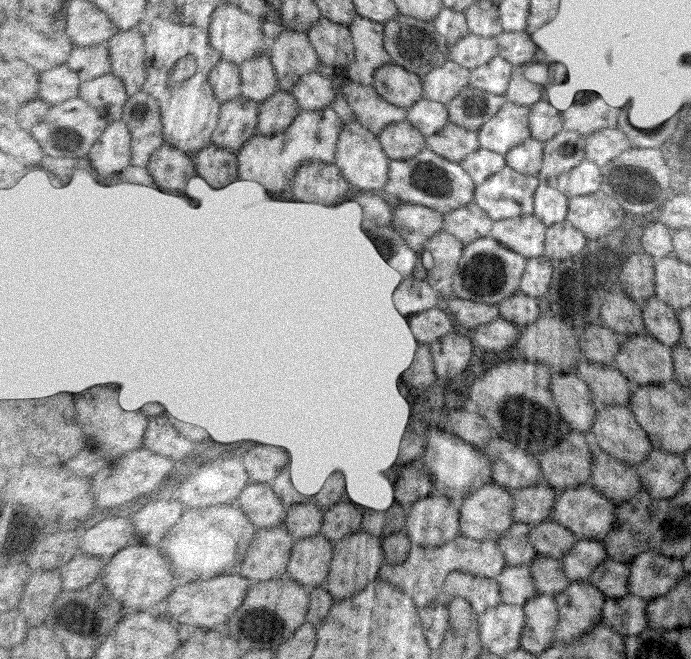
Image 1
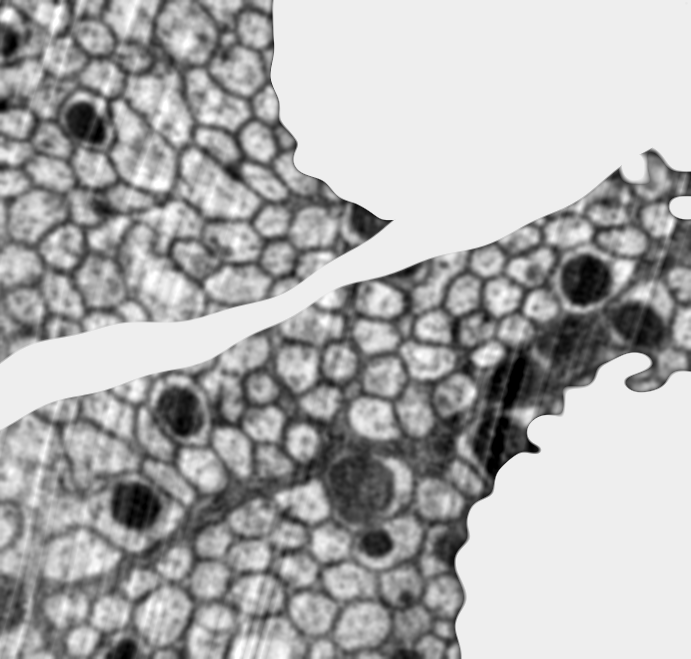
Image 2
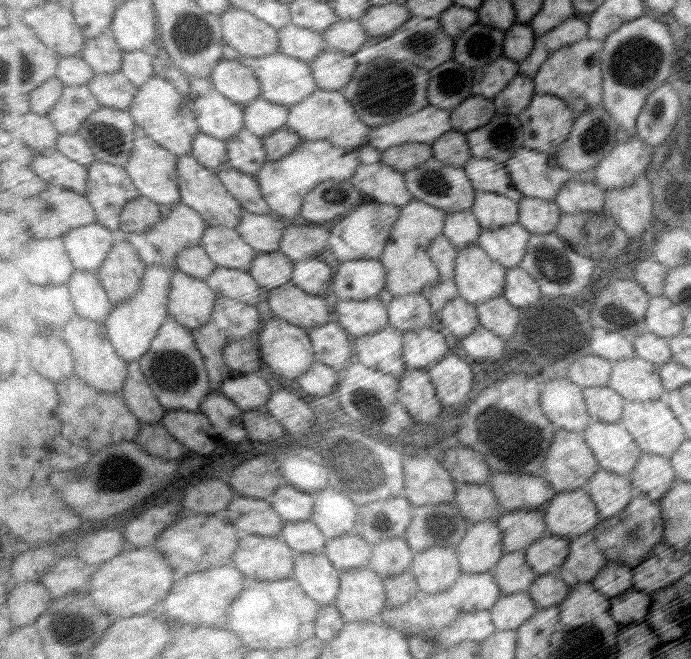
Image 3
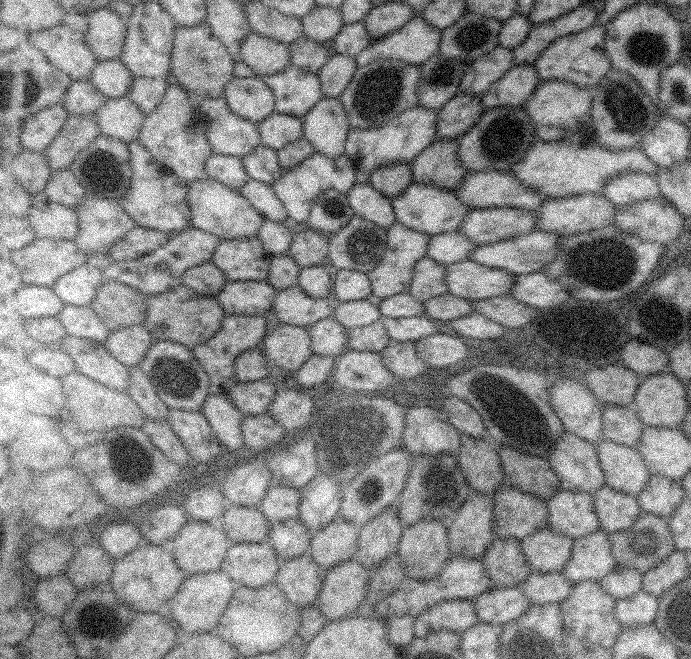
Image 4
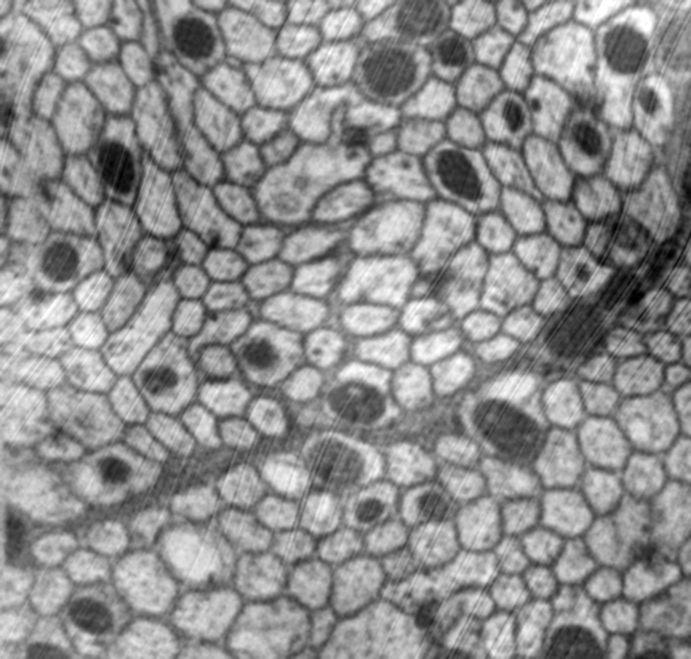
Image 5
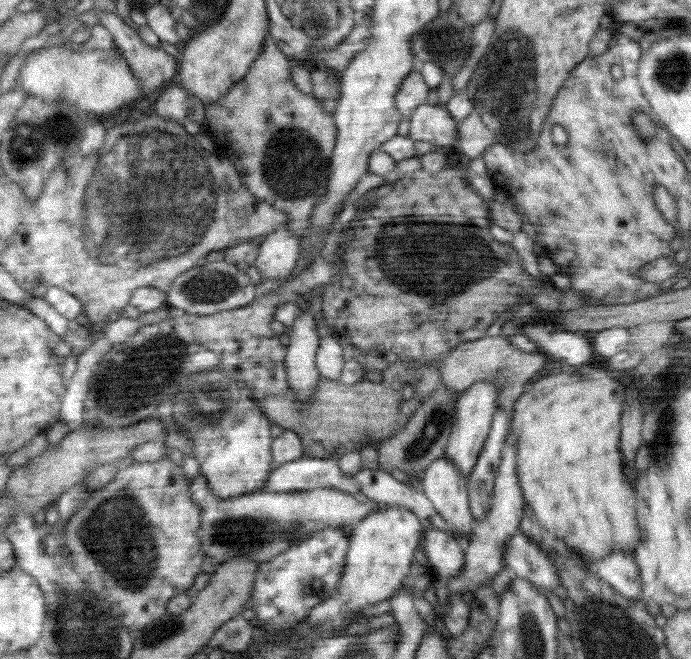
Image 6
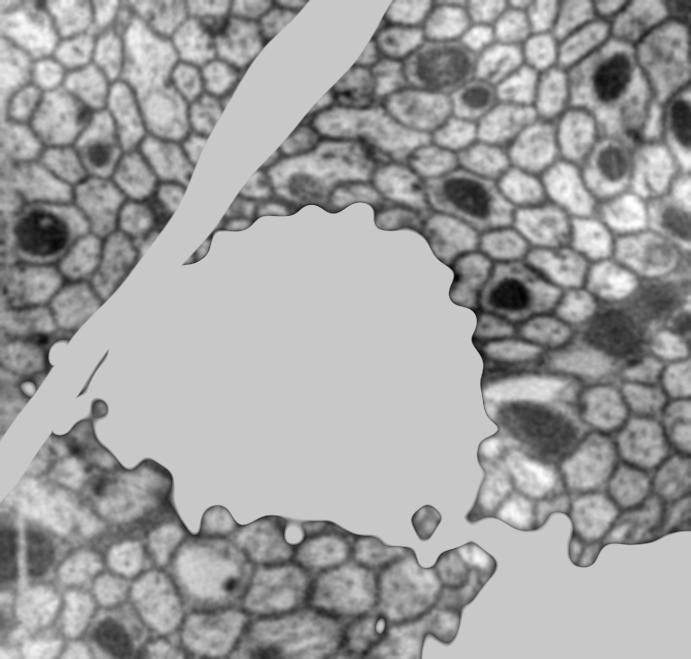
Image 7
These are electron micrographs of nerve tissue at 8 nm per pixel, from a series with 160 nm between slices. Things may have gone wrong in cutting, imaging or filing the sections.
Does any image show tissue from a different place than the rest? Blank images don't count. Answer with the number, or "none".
6

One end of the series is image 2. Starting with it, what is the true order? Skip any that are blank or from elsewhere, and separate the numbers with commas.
2, 4, 3, 5, 7, 1

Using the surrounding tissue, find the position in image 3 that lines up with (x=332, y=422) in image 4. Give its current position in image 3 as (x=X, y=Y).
(x=340, y=448)

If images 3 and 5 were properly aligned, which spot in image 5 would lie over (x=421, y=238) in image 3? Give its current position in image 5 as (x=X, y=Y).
(x=456, y=244)

